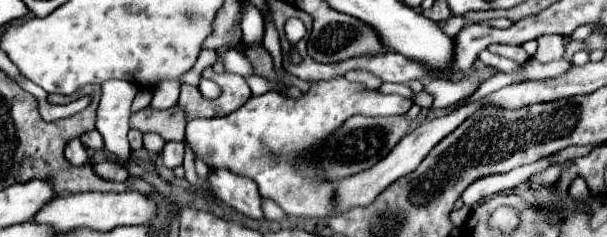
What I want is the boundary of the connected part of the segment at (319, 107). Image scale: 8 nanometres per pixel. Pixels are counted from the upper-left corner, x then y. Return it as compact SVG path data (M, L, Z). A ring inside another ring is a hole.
M346 78L312 82L312 88L298 100L282 94L252 96L240 110L222 118L200 118L186 126L186 142L210 168L226 168L236 176L252 178L262 198L272 198L290 216L324 218L332 210L334 182L316 180L312 160L306 160L308 148L324 142L352 114L396 116L408 112L412 102L396 94L378 94L362 90Z

